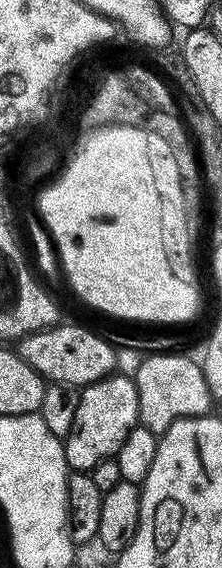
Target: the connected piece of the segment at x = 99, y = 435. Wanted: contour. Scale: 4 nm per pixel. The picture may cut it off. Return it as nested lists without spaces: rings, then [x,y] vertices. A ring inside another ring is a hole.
[[[111,375],[93,381],[79,392],[76,419],[72,431],[64,438],[66,463],[71,470],[89,471],[102,463],[117,458],[124,439],[138,426],[140,399],[136,395],[133,376]]]

